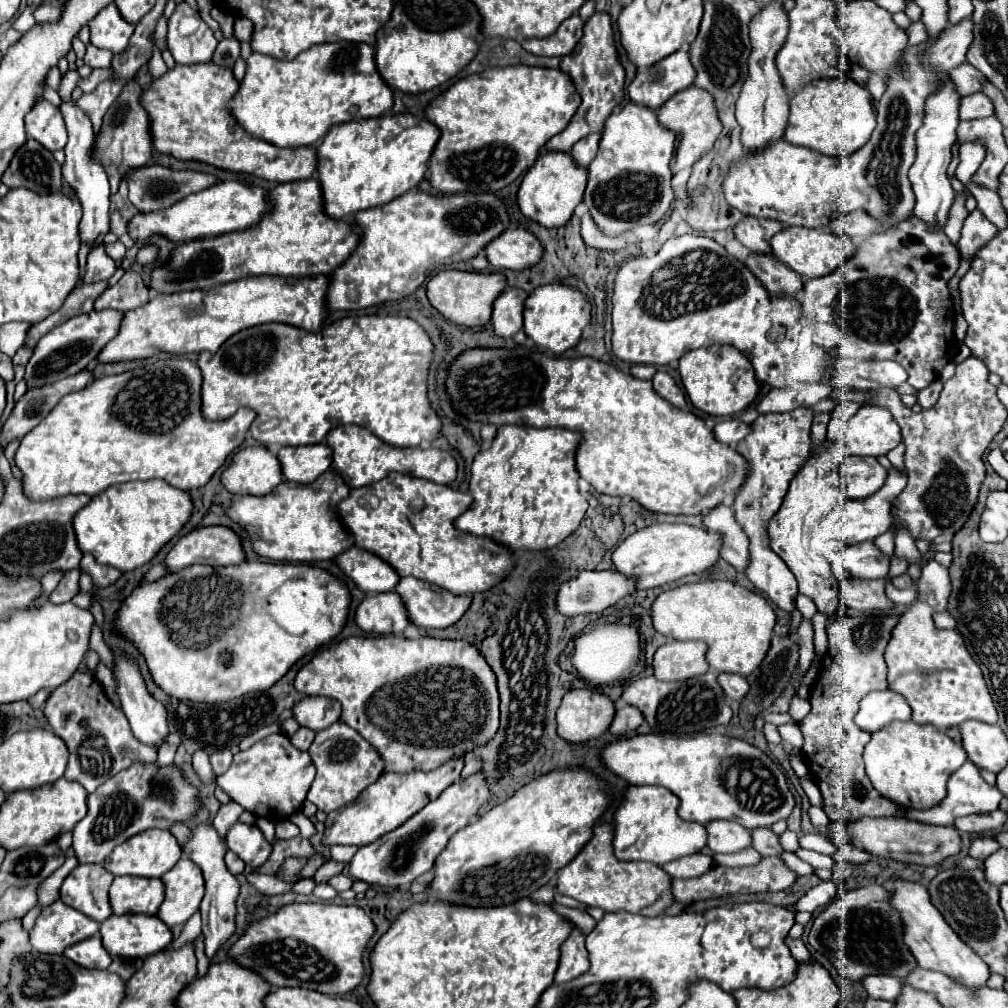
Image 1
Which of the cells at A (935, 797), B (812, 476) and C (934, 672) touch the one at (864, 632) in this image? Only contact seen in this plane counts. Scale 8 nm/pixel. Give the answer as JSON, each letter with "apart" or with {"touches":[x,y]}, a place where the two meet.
{"A":{"touches":[870,779]},"B":{"touches":[833,620]},"C":{"touches":[884,651]}}

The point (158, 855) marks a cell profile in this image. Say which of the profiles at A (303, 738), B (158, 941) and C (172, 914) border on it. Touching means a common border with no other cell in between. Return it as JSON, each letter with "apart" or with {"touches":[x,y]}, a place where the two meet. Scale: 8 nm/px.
{"A":"apart","B":"apart","C":{"touches":[172,867]}}

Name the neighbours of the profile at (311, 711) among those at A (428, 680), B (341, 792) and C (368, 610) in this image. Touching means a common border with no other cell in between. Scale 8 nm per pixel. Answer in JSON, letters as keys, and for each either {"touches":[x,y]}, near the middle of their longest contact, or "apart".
{"A":{"touches":[330,698]},"B":{"touches":[328,726]},"C":"apart"}

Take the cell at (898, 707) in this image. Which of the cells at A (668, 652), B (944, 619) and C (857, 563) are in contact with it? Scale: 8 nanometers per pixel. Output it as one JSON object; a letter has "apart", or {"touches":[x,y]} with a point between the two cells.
{"A":"apart","B":"apart","C":"apart"}

